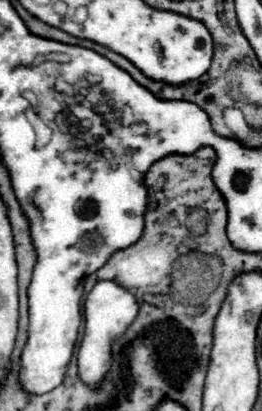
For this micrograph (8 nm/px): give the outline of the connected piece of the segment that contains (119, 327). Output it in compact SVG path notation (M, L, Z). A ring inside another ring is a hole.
M99 281L91 293L85 299L85 335L77 353L77 359L83 359L83 367L91 367L91 371L109 371L111 369L111 357L113 357L113 343L117 341L117 337L121 337L127 327L133 323L133 319L137 317L139 305L137 299L131 291L127 291L125 287L117 285L115 281Z

